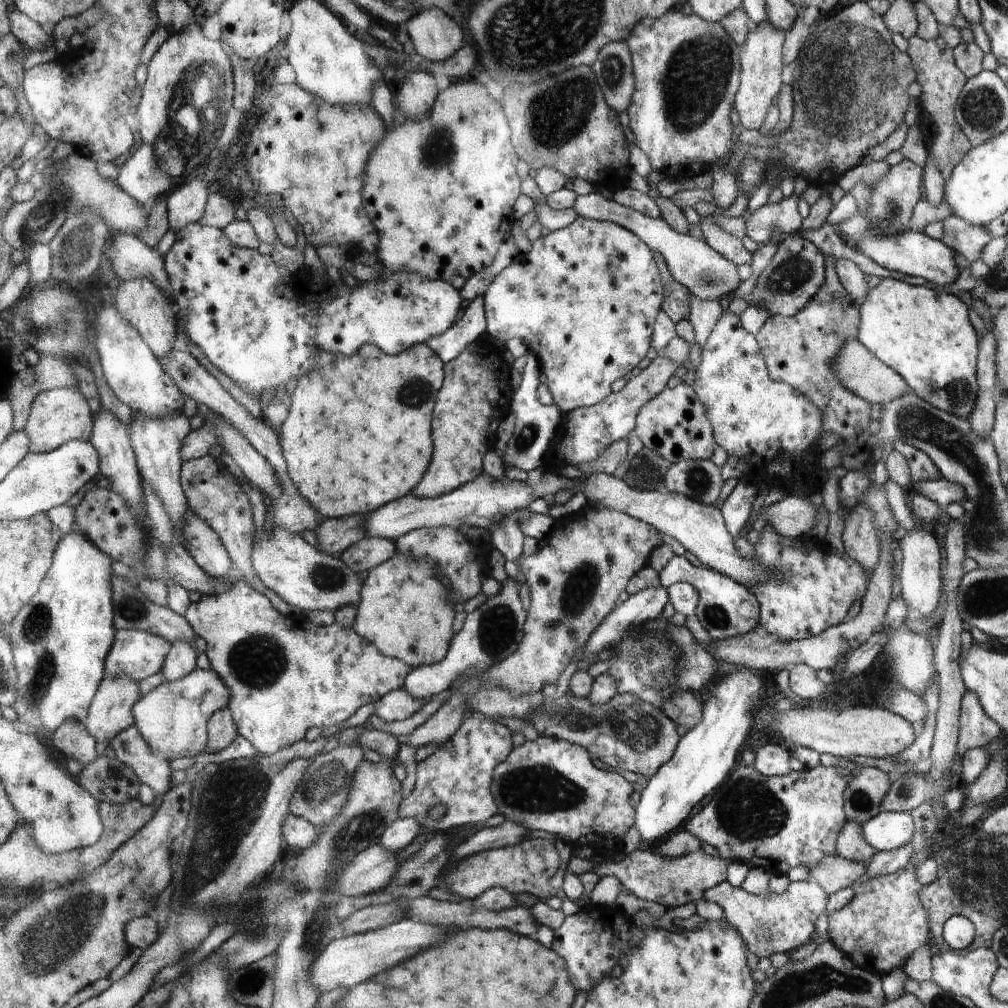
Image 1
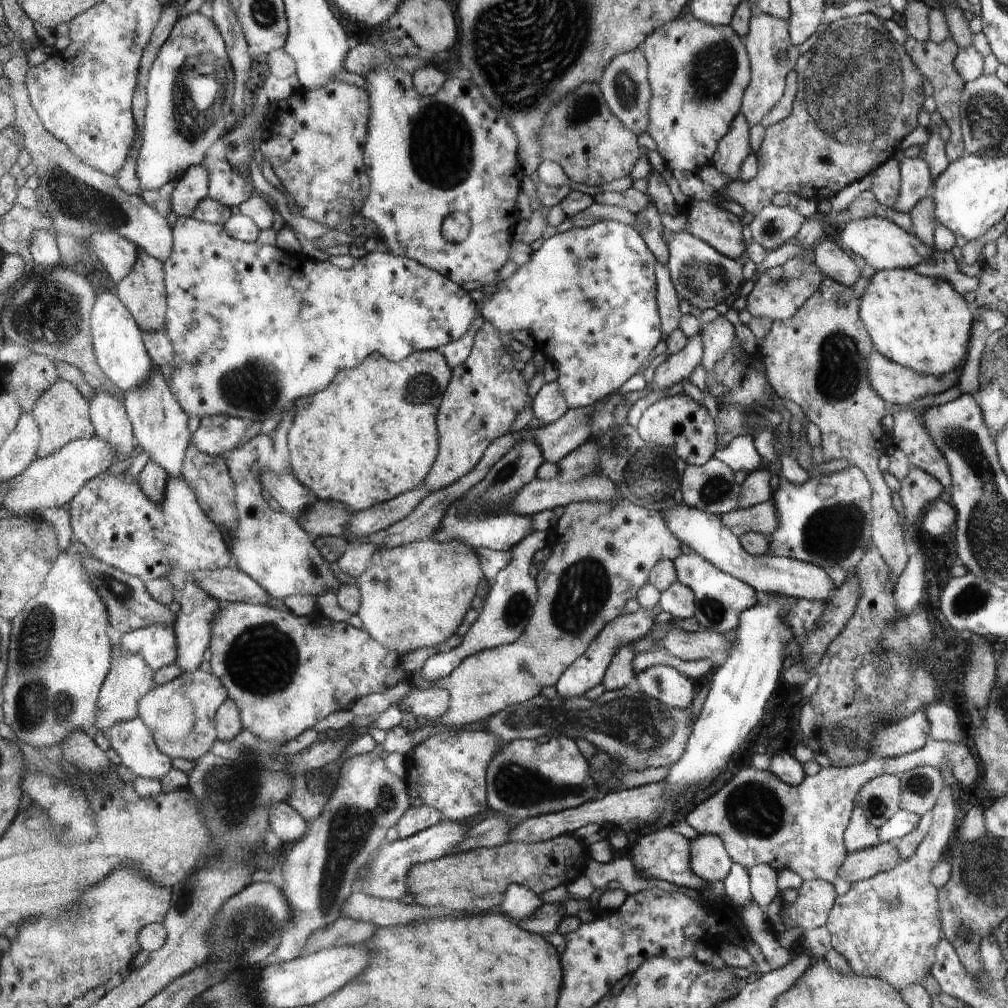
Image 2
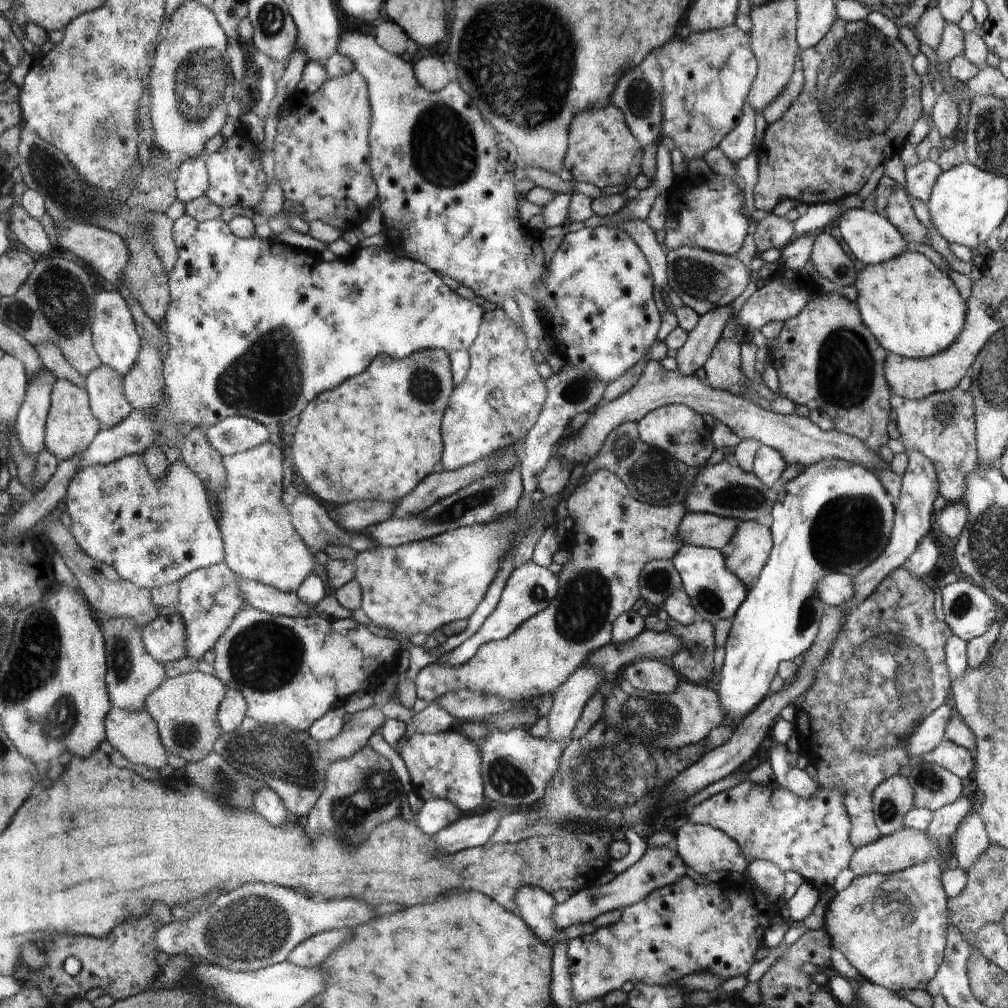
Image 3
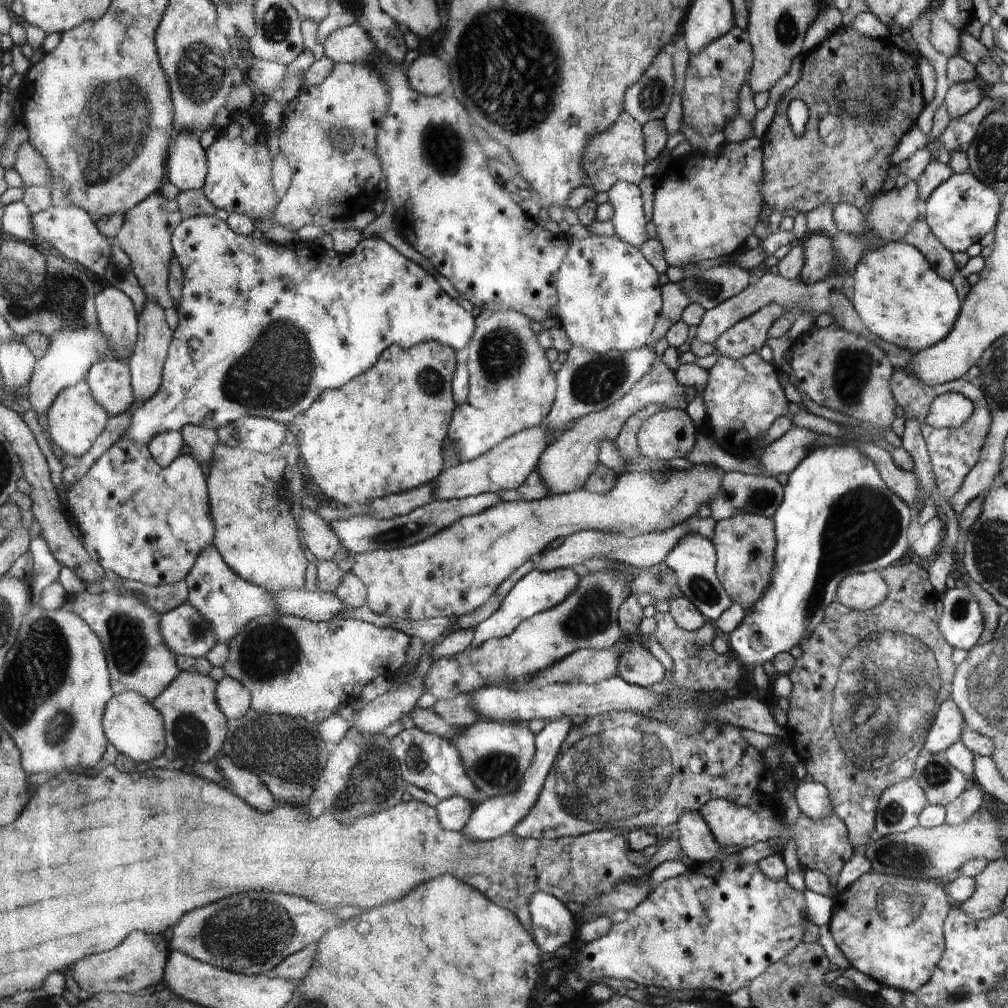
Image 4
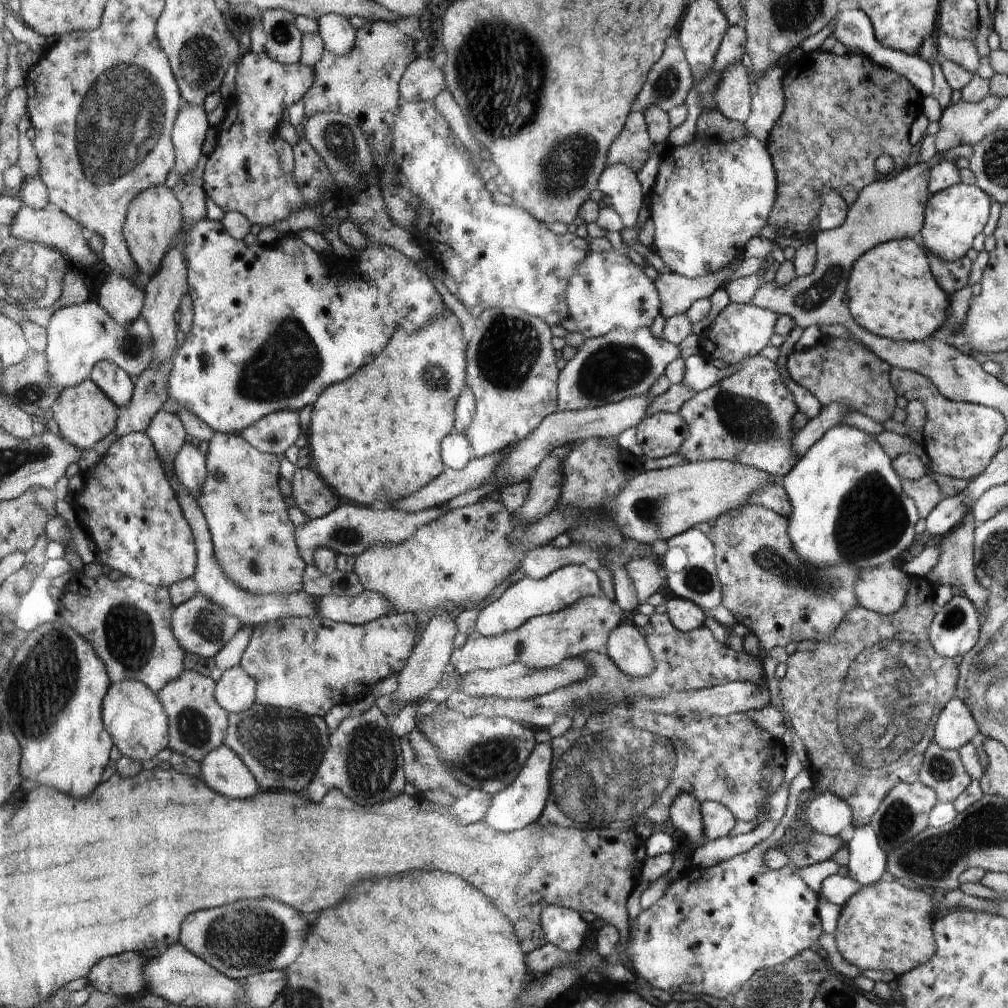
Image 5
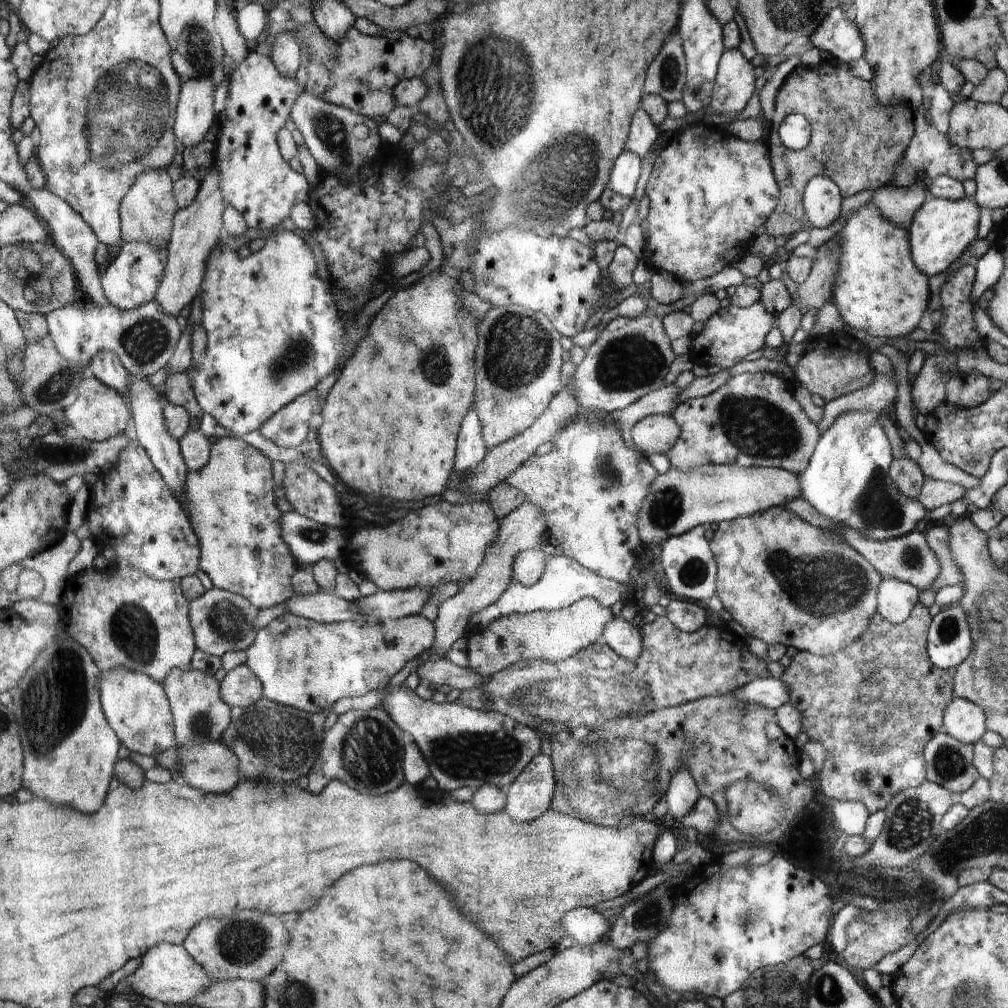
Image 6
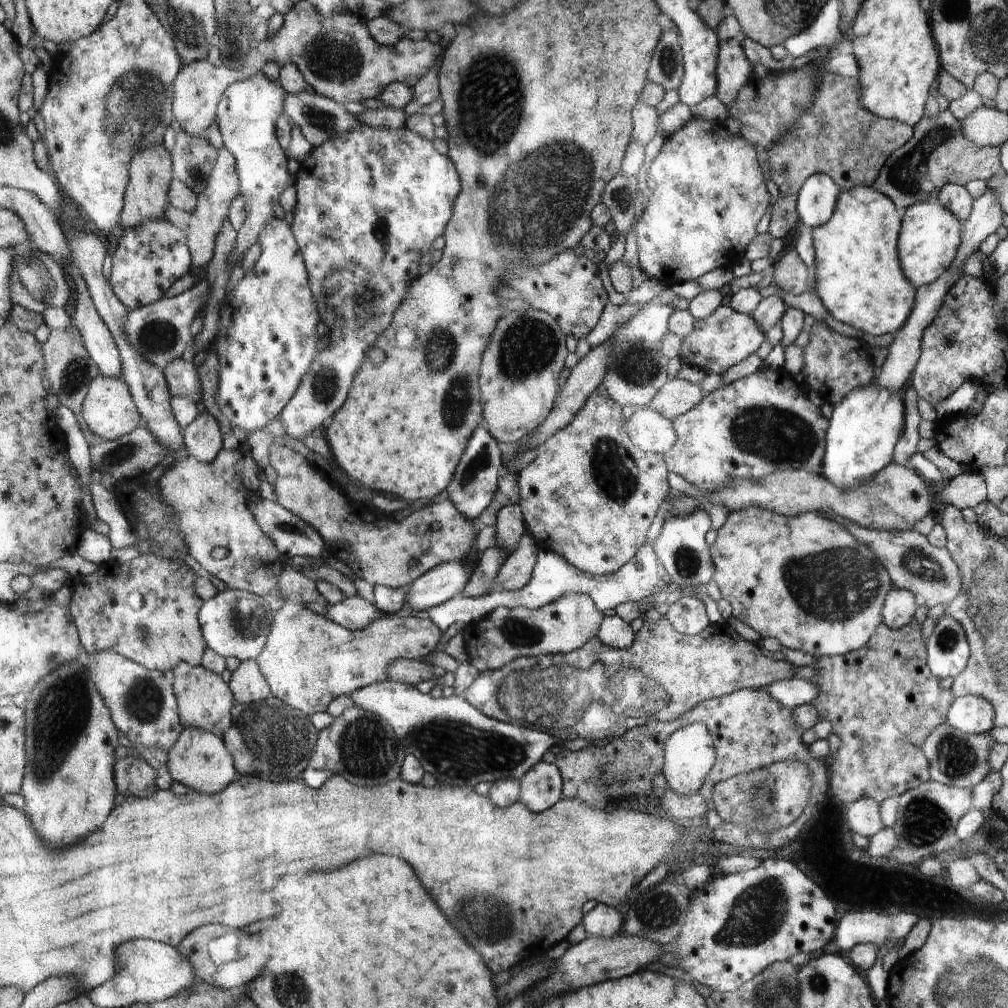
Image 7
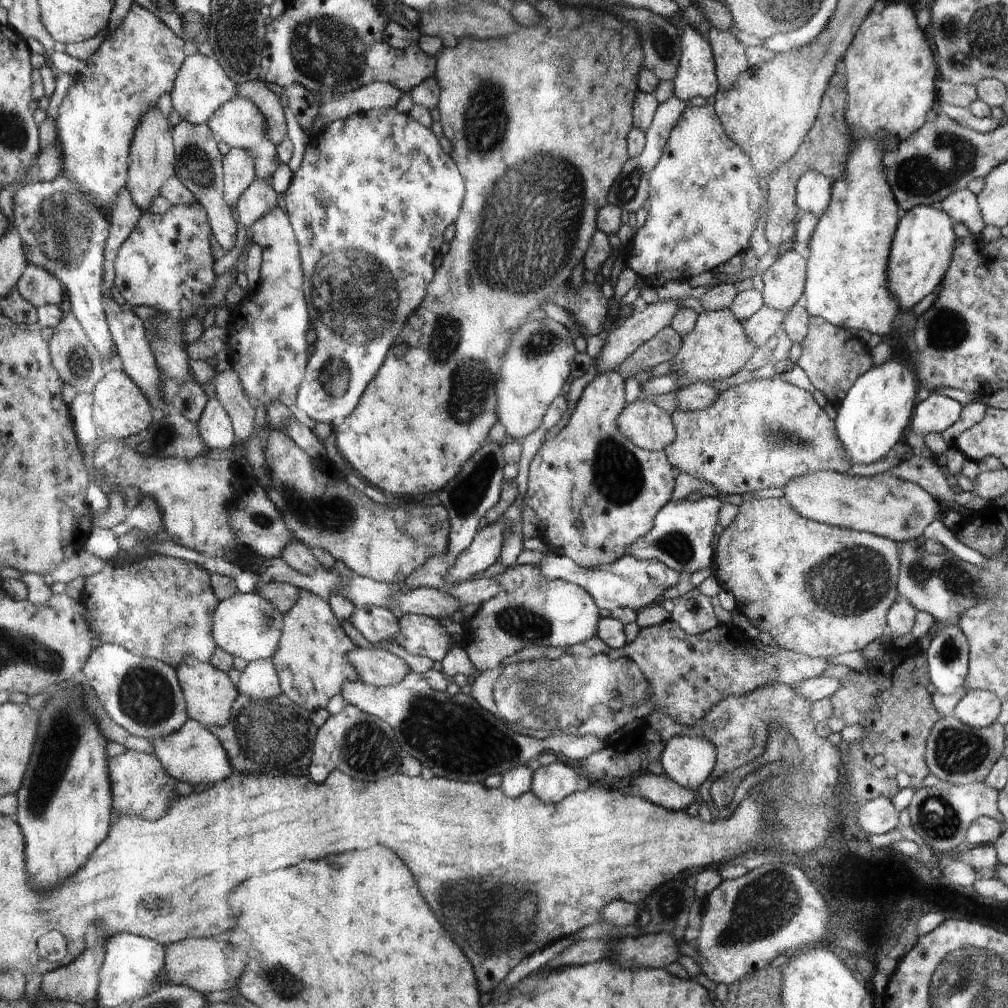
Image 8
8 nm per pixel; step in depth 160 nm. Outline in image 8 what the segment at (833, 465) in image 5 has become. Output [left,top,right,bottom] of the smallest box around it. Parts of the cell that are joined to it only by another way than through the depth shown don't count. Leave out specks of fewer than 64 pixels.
[837,352,918,464]

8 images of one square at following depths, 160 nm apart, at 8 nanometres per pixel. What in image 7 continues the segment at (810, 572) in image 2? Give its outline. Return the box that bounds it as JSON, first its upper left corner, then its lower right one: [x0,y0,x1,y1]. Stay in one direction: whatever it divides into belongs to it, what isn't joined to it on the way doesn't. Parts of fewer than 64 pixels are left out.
[885,588,915,631]

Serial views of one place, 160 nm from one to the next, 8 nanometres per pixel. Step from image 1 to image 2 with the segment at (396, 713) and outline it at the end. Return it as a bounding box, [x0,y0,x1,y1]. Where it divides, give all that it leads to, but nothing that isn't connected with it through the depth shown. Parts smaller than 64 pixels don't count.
[400,684,450,721]

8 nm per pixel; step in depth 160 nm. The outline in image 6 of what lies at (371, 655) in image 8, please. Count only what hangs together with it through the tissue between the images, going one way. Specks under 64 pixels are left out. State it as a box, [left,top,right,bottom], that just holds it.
[416,657,489,692]

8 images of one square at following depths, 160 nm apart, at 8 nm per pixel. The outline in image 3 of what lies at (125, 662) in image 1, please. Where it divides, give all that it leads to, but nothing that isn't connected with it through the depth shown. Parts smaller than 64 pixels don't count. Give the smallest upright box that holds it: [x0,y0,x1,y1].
[141,612,186,664]

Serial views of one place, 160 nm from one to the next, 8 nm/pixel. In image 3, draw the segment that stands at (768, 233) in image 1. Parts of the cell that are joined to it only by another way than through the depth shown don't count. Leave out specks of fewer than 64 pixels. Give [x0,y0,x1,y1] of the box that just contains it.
[753,213,795,253]

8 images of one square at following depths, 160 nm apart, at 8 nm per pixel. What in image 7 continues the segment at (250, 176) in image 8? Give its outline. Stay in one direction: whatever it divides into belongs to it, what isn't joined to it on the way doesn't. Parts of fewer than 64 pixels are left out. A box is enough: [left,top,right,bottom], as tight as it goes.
[165,147,241,268]

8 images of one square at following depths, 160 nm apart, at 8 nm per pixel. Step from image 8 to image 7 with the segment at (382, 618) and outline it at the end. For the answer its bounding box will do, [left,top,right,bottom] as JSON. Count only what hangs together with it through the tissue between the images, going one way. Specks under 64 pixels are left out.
[324,594,381,631]

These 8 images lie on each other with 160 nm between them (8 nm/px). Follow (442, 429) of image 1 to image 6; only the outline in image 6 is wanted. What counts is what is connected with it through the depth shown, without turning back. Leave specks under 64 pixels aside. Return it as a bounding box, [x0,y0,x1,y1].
[472,305,562,449]

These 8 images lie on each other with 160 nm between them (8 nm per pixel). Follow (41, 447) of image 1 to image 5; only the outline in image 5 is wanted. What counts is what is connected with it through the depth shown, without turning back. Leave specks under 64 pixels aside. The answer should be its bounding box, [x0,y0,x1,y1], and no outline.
[51,378,117,450]

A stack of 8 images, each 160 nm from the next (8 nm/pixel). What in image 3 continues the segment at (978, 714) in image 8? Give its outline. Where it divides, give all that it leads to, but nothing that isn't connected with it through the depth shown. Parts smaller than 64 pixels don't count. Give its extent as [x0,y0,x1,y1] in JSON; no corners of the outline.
[907,703,953,755]

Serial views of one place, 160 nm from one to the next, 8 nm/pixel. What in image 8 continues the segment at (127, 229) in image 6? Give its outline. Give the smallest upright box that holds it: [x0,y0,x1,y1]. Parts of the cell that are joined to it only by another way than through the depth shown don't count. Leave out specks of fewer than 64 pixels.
[125,109,176,211]

